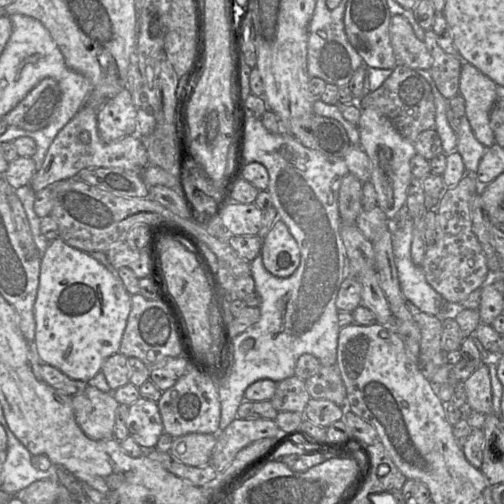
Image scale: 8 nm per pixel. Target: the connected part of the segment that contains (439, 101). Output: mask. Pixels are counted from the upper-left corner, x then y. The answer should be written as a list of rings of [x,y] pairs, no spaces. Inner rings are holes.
[[[426,69],[416,70],[420,75],[422,75],[432,88],[434,95],[435,106],[436,106],[436,118],[435,118],[435,129],[441,139],[443,153],[446,155],[457,152],[457,134],[452,130],[449,125],[446,110],[447,101],[438,90],[431,74],[425,71]]]

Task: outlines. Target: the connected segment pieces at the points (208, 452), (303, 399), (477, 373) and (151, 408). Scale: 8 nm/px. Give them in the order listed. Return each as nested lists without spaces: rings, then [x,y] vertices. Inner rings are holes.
[[[190,433],[173,439],[170,454],[185,465],[203,467],[210,464],[216,435]]]
[[[294,375],[277,382],[276,391],[270,402],[278,412],[303,413],[310,399],[305,380]]]
[[[486,364],[479,366],[463,382],[463,389],[468,409],[484,415],[493,413],[491,380]]]
[[[139,397],[129,405],[126,427],[129,436],[145,451],[154,449],[164,432],[157,402]]]

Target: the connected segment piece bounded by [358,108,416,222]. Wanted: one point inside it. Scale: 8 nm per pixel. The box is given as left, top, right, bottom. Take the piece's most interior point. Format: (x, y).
(389, 152)

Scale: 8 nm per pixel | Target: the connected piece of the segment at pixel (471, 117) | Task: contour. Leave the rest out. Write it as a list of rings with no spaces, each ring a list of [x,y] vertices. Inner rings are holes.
[[[463,62],[459,94],[465,99],[466,115],[476,139],[485,147],[495,143],[490,110],[498,98],[497,84],[469,62]]]

